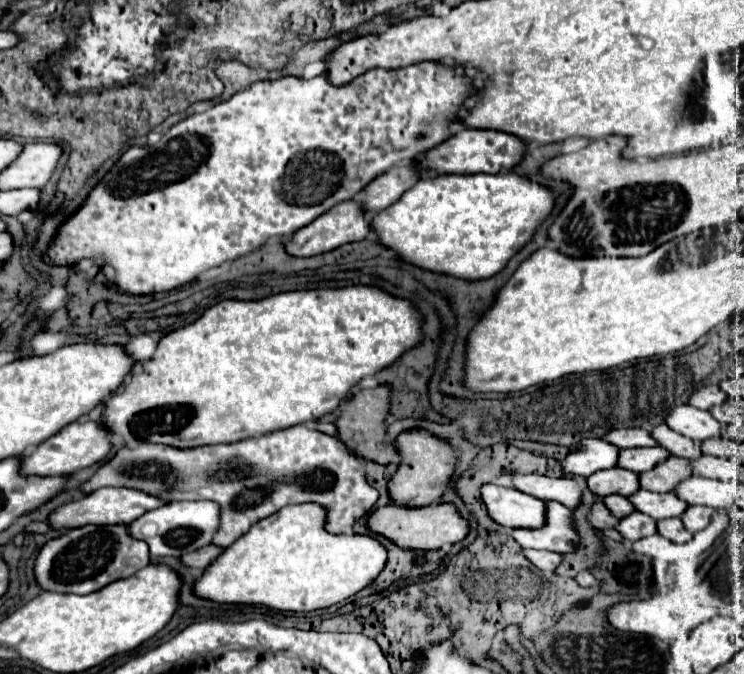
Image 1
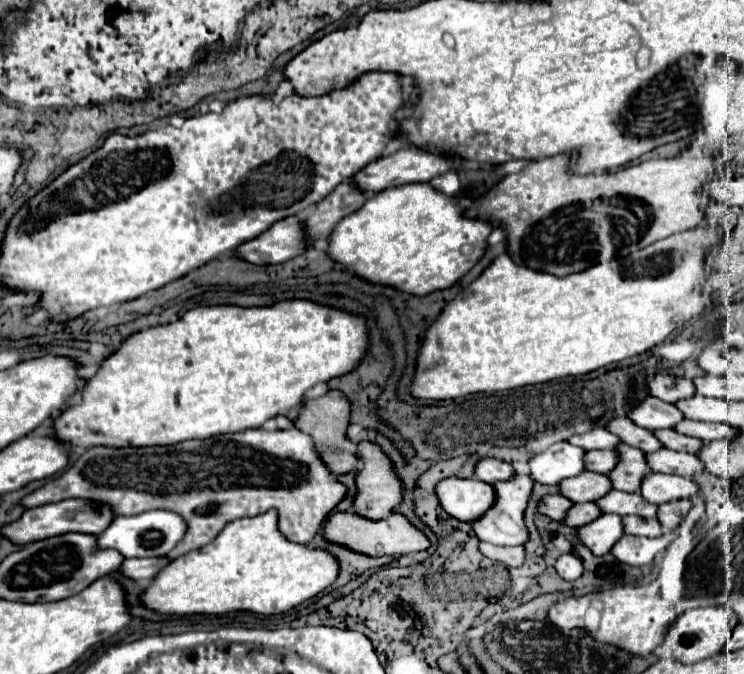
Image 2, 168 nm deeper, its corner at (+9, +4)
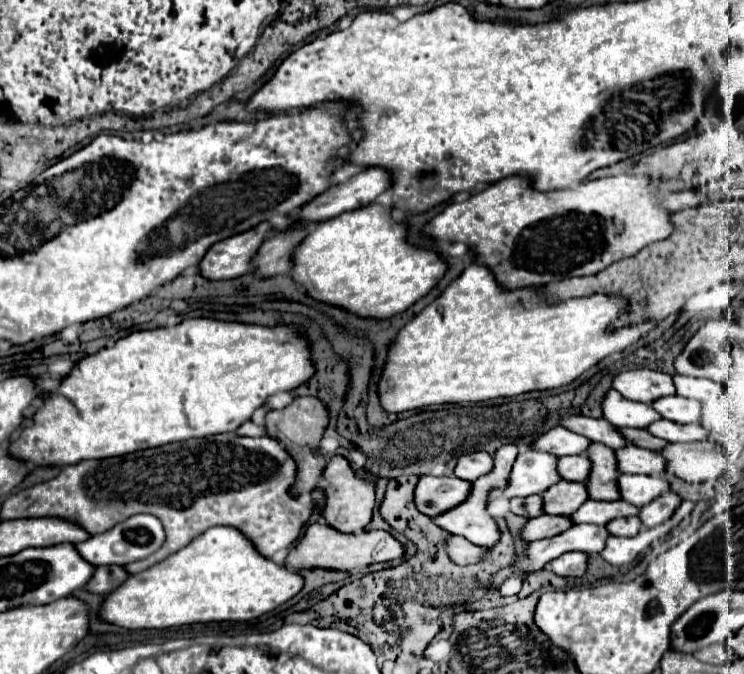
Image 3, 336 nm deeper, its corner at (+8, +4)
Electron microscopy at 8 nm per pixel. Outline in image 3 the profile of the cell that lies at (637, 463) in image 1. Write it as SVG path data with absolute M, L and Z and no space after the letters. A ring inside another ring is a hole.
M586 454L578 456L562 456L558 462L558 472L564 480L574 480L574 482L586 482L590 476L590 458Z

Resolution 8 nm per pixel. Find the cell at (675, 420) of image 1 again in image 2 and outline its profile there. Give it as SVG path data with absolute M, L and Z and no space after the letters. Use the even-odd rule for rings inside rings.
M645 398L637 406L627 408L627 418L633 420L637 426L647 428L647 430L657 430L657 428L673 428L677 422L681 422L685 416L667 402L661 402L657 398Z

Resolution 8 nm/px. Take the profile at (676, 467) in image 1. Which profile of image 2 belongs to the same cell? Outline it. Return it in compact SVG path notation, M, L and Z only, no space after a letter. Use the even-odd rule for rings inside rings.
M619 444L615 448L617 452L617 464L607 474L611 480L613 490L621 492L637 492L637 486L641 484L641 478L649 474L649 468L645 466L645 454L641 450L633 450L633 446Z

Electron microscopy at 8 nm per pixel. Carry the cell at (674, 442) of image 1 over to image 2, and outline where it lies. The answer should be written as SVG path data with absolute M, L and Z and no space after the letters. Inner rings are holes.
M611 418L605 424L605 430L615 434L621 442L625 442L633 448L639 448L643 452L653 452L653 450L661 448L661 442L657 442L657 438L653 438L651 430L635 426L633 422L629 422L629 418Z

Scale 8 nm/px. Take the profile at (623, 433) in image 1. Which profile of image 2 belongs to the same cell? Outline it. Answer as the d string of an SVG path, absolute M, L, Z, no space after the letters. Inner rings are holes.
M593 428L585 434L573 434L569 438L569 444L583 448L583 450L601 450L601 448L615 448L621 440L613 438L613 434L605 432L603 428Z

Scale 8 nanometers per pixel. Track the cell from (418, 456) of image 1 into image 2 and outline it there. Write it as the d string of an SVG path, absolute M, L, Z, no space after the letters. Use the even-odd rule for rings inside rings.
M359 442L357 444L357 458L361 460L361 464L355 468L355 500L353 500L353 512L359 516L365 516L369 520L383 520L389 518L391 510L397 508L397 504L401 502L401 482L397 480L389 458L383 454L383 450L377 444L371 442Z

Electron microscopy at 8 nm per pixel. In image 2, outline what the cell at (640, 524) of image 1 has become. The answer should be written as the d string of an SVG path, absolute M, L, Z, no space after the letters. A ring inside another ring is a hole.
M603 514L599 518L595 518L593 522L577 528L577 540L581 544L585 544L595 556L603 556L607 554L613 544L623 536L621 530L621 518L617 518L615 514Z

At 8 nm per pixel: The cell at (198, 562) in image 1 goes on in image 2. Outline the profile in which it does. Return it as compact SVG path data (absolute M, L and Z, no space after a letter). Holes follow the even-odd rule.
M133 558L133 560L125 560L119 568L119 572L125 578L131 580L149 580L153 578L165 564L169 564L167 558Z

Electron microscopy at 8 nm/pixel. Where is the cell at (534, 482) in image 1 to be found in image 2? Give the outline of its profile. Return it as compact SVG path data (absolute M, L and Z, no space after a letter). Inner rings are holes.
M481 458L475 464L475 478L483 480L487 484L497 482L497 480L505 480L505 478L511 478L511 476L513 476L513 468L511 468L511 464L507 464L503 460Z

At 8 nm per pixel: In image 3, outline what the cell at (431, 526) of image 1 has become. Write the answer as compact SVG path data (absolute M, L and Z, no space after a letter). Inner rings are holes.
M316 522L308 526L306 534L300 538L298 546L286 560L290 570L304 570L304 568L330 568L330 570L358 570L370 566L374 562L388 562L404 556L404 546L386 530L362 530L358 534L342 534L324 522Z

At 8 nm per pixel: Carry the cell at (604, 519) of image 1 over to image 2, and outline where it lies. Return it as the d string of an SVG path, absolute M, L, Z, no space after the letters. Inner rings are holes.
M547 494L539 504L537 504L537 512L549 516L551 520L561 520L565 510L569 510L571 502L567 498L561 498L561 494Z

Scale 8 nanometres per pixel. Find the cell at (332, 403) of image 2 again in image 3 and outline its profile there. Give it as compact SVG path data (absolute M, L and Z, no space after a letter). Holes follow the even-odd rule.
M294 398L294 402L282 410L270 410L266 416L266 428L268 428L268 436L274 436L298 462L298 484L294 488L294 494L304 494L304 492L312 492L320 478L322 478L322 470L326 468L326 458L320 450L320 440L324 436L324 430L328 428L330 422L330 412L328 406L320 400L320 398Z

